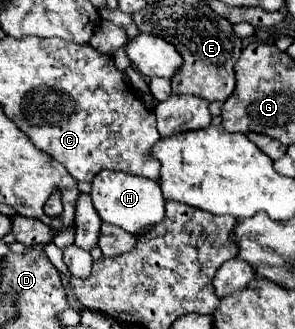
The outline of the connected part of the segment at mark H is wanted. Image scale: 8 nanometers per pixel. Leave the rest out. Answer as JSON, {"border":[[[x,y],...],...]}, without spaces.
{"border":[[[102,170],[100,174],[96,174],[92,180],[90,196],[92,196],[92,202],[94,202],[98,216],[104,222],[120,226],[126,232],[130,232],[132,236],[146,234],[146,230],[150,230],[150,226],[156,226],[158,222],[162,222],[164,212],[166,212],[164,210],[166,200],[162,198],[158,182],[154,182],[150,178],[126,174],[126,172]]]}

